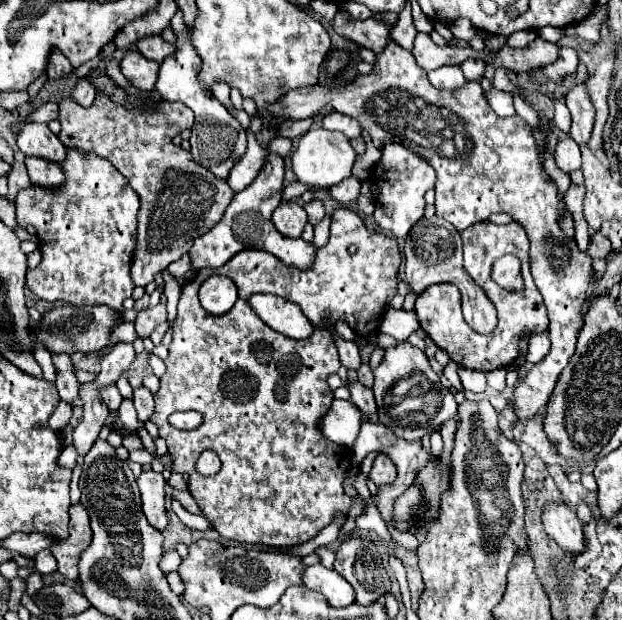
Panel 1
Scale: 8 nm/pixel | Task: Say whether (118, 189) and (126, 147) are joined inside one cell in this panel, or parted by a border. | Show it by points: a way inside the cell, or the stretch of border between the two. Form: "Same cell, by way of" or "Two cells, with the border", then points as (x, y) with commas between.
Two cells, with the border (105, 158), (110, 161), (110, 164), (114, 165), (114, 168), (123, 177), (126, 177), (128, 184), (131, 185), (134, 192), (137, 192), (137, 195)

